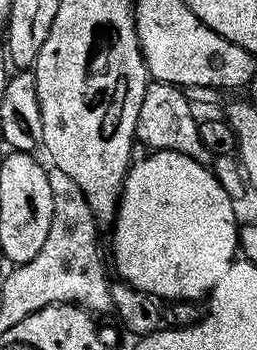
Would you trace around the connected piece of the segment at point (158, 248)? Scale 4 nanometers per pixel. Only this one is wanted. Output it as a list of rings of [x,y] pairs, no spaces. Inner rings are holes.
[[[164,150],[162,152],[151,152],[151,157],[146,157],[142,162],[139,160],[137,164],[130,170],[130,174],[126,176],[126,186],[122,192],[122,205],[118,209],[118,219],[112,230],[114,236],[114,265],[118,268],[117,276],[126,284],[131,285],[133,289],[144,291],[153,297],[160,297],[167,303],[173,301],[198,301],[209,298],[214,292],[214,288],[220,283],[223,273],[230,268],[232,258],[230,256],[239,252],[239,230],[238,213],[234,210],[236,201],[230,197],[225,187],[218,181],[215,170],[208,164],[201,165],[203,162],[197,157],[190,157],[188,154],[175,153],[172,150]]]

